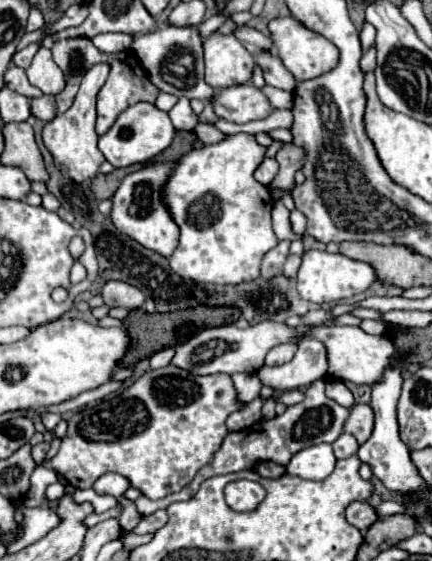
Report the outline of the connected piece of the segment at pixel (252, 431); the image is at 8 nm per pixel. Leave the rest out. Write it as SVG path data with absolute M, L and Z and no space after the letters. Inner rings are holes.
M315 381L309 385L309 389L305 391L305 399L293 407L287 407L287 411L283 415L275 415L273 419L261 419L257 423L253 423L247 429L241 429L237 433L227 433L223 445L219 447L219 451L213 455L211 463L203 465L199 469L199 473L195 475L195 479L183 487L179 493L171 493L159 501L151 501L147 497L139 497L137 503L137 511L141 515L151 515L157 509L167 509L171 503L175 501L187 501L191 499L199 485L215 475L223 475L223 473L231 473L231 471L243 471L243 469L253 469L257 463L261 461L273 461L279 465L287 465L291 461L291 457L295 453L299 453L305 447L317 445L317 443L333 443L341 433L343 433L343 423L349 415L349 409L335 403L333 399L325 397L325 385L323 381Z

